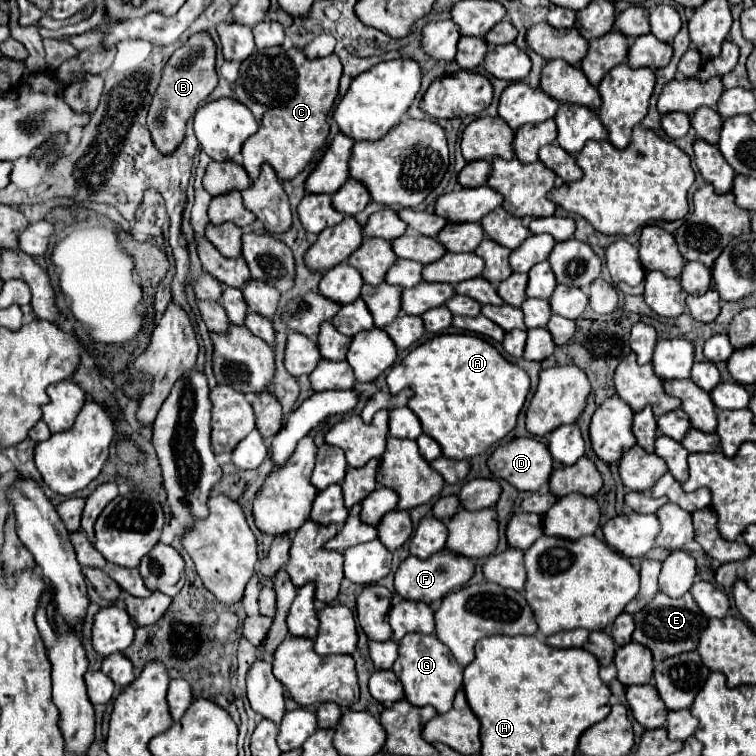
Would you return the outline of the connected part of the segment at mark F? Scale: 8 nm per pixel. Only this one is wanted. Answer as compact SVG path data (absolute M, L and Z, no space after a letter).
M443 549L437 551L435 555L427 557L427 559L417 559L413 555L409 555L397 569L395 573L395 591L403 597L403 599L411 599L411 601L423 601L423 603L433 603L443 599L445 595L449 595L455 589L461 589L463 585L467 585L467 581L473 577L475 573L475 563L463 555L457 555L451 549Z

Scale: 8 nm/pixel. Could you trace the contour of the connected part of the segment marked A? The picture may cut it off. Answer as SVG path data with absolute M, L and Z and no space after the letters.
M437 335L417 345L399 365L387 373L387 385L391 393L401 389L413 389L413 397L407 407L419 417L423 433L433 437L447 459L471 459L473 455L485 453L493 443L501 441L517 423L517 415L529 393L529 375L509 363L493 345L475 335Z

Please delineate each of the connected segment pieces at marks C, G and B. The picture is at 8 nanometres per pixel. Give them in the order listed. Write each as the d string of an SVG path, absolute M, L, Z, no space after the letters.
M281 47L257 49L241 63L239 79L233 85L235 99L239 99L259 123L259 131L251 135L241 149L243 165L251 181L257 179L263 163L269 163L281 181L297 177L309 165L313 153L327 141L327 113L335 103L339 77L341 63L337 55L309 61L295 47L289 51Z
M407 633L399 641L399 657L393 665L393 673L403 683L405 699L417 707L431 705L439 713L447 713L453 705L455 693L463 681L463 667L453 659L449 647L445 647L435 635Z
M199 31L191 35L181 49L177 49L163 67L159 87L153 95L147 115L147 129L151 131L151 139L161 155L169 157L177 151L185 137L185 125L189 117L197 111L199 103L203 103L213 89L217 87L217 71L215 71L215 43L207 31Z

